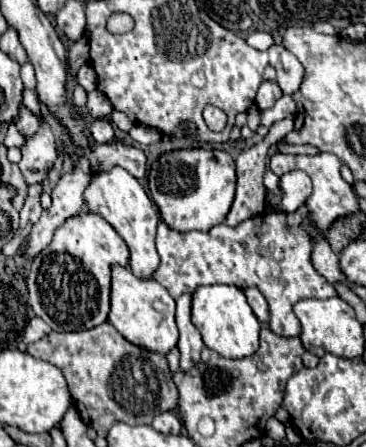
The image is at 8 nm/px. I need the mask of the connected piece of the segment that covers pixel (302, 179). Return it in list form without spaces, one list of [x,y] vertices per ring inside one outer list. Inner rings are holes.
[[[289,171],[279,177],[279,187],[281,187],[281,203],[275,205],[279,211],[295,211],[307,197],[311,195],[311,179],[303,171]]]

